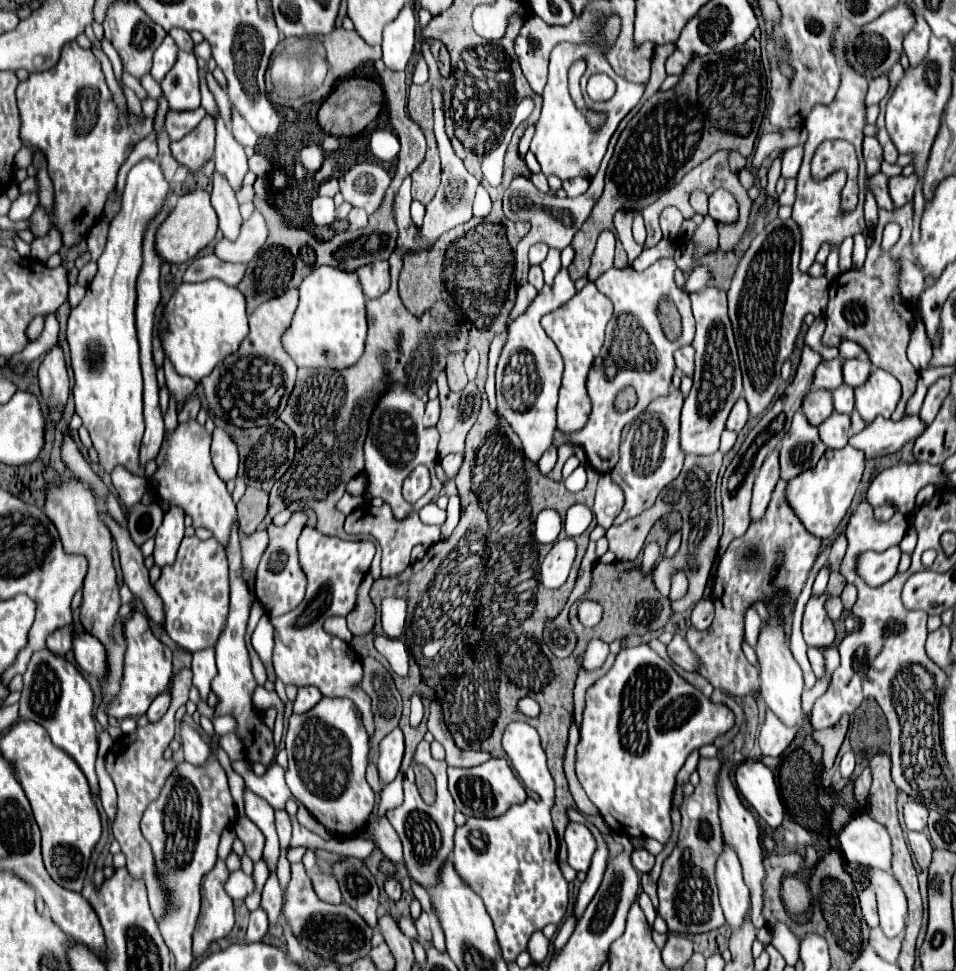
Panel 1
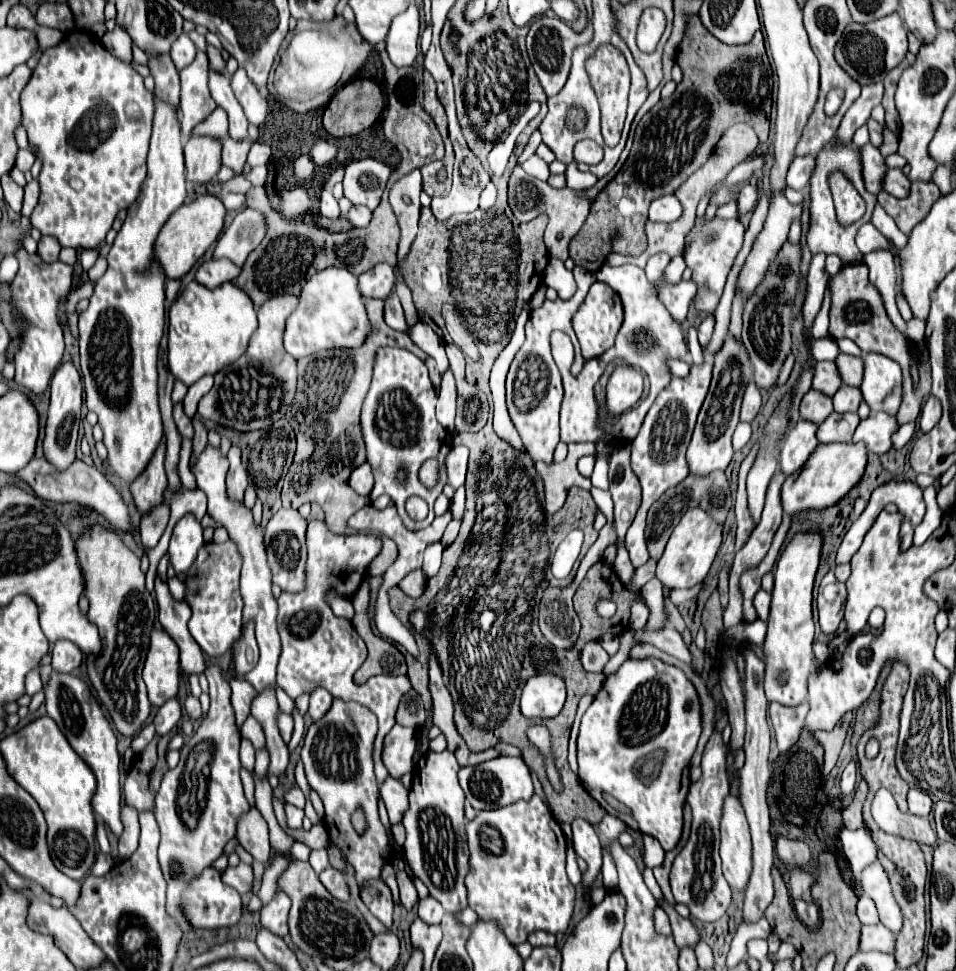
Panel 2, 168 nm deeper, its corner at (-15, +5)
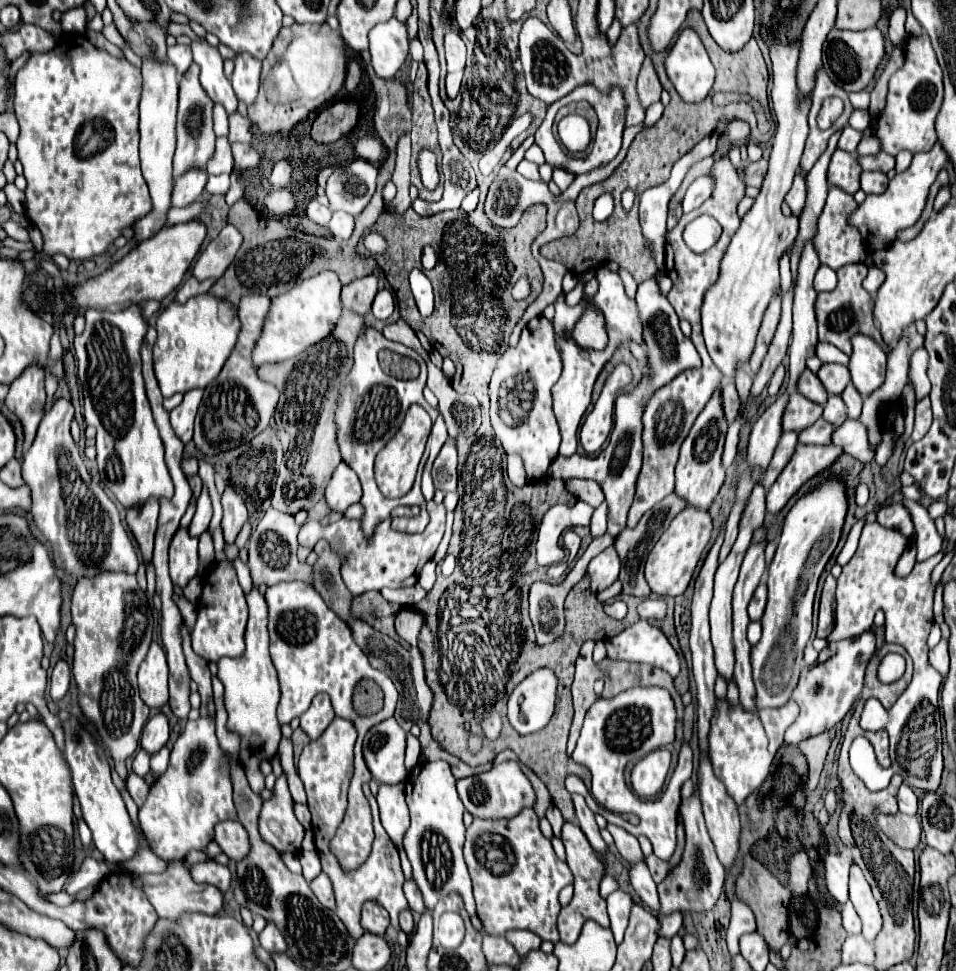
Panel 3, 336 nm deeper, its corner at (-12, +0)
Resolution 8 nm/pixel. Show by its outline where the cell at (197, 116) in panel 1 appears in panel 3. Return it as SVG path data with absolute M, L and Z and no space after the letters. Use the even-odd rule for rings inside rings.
M220 103L214 105L214 131L218 137L228 135L228 115L224 107L220 107Z

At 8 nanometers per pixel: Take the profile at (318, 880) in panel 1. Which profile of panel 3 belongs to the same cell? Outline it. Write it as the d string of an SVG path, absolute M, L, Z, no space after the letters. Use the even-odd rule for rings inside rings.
M320 873L320 875L310 883L310 889L314 891L314 895L318 897L318 901L320 901L326 909L334 909L334 907L336 907L334 893L332 893L332 883L330 883L328 875Z

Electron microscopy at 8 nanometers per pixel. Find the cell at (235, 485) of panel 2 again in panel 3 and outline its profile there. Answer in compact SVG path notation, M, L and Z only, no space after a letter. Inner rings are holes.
M232 485L226 487L226 491L222 493L222 509L224 509L224 517L222 517L222 533L224 533L224 541L226 543L234 543L242 525L248 519L248 509L244 505L244 499L236 493L236 489Z

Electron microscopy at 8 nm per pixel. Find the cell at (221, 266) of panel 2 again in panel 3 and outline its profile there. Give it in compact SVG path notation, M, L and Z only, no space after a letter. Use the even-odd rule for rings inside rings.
M188 279L188 281L178 289L178 293L176 293L176 299L174 299L174 301L184 303L184 301L188 301L188 299L190 299L190 297L194 297L194 295L208 293L208 289L214 285L214 281L216 281L216 279L206 279L206 281Z

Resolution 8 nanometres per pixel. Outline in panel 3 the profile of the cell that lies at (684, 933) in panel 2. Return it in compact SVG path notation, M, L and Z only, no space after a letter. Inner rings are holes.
M638 861L630 865L630 883L636 891L636 895L646 901L652 909L658 909L658 893L656 893L656 883L652 881L652 875L646 867L646 861Z

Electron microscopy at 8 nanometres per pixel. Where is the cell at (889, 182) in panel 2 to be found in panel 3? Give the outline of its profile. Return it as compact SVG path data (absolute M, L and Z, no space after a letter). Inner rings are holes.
M866 171L860 175L860 187L864 193L884 193L888 187L888 177L880 171Z

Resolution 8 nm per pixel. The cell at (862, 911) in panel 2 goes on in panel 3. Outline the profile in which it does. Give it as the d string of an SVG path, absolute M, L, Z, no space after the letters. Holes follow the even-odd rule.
M850 901L840 909L840 913L842 913L842 925L844 925L846 933L848 935L860 933L860 917L856 915L856 911L854 911L854 907L852 907Z

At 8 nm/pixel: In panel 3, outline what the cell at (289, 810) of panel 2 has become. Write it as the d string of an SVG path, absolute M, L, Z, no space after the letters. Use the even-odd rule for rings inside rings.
M278 777L272 789L272 797L262 803L258 831L278 853L300 853L304 839L304 827L294 815L294 801L288 791L286 777Z

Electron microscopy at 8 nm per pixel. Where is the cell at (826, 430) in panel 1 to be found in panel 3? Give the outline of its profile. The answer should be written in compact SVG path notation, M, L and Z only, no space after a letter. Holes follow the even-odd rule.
M818 419L814 425L800 431L798 441L808 443L808 445L828 445L832 431L834 431L832 425L828 425L824 419Z

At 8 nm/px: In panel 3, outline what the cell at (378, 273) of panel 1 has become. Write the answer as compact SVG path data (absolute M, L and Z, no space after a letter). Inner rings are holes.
M366 275L354 279L352 283L342 287L342 305L358 315L366 315L372 307L372 301L378 291L378 279L374 275Z

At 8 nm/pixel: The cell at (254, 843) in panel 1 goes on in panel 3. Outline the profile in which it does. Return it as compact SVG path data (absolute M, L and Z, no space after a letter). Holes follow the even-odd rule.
M220 821L220 823L216 823L214 841L220 845L222 853L228 855L234 861L240 861L250 851L248 833L238 821Z

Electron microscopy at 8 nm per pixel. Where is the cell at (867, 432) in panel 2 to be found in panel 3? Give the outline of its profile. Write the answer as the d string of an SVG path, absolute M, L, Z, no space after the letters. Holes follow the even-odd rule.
M846 419L844 425L836 427L832 433L832 445L840 447L844 453L856 457L862 463L870 463L874 459L874 451L870 449L866 427L860 421Z

